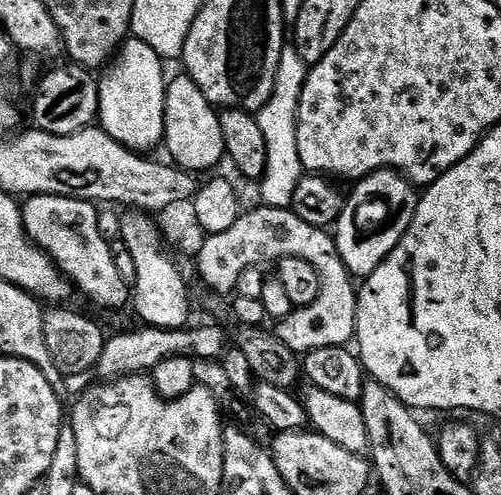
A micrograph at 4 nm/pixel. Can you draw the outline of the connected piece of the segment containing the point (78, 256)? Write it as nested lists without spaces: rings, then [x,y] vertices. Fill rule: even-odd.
[[[33,195],[22,204],[23,227],[33,243],[48,255],[59,270],[83,295],[88,295],[99,307],[115,311],[128,306],[129,284],[115,271],[115,258],[109,239],[99,228],[99,211],[96,204],[85,199],[60,195]]]

